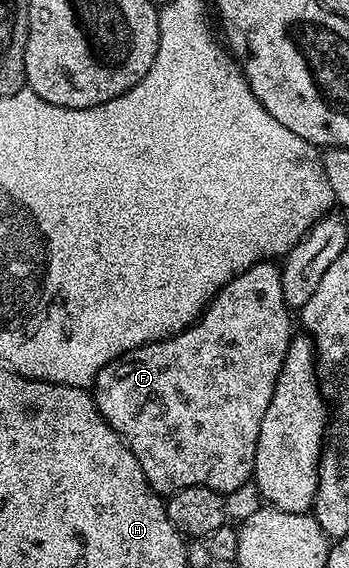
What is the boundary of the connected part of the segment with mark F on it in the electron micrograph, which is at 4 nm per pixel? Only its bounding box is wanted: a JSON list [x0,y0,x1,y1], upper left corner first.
[92,261,292,495]

